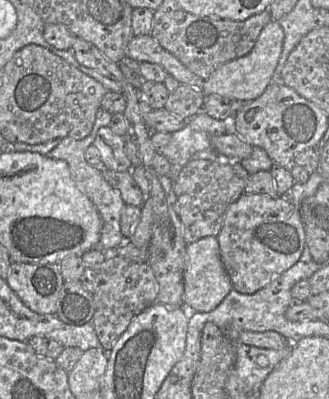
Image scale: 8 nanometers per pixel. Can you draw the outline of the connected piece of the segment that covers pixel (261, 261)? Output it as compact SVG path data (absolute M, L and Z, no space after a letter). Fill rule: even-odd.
M243 193L228 207L218 239L221 260L233 289L253 294L300 259L306 246L306 226L297 205L289 197Z

